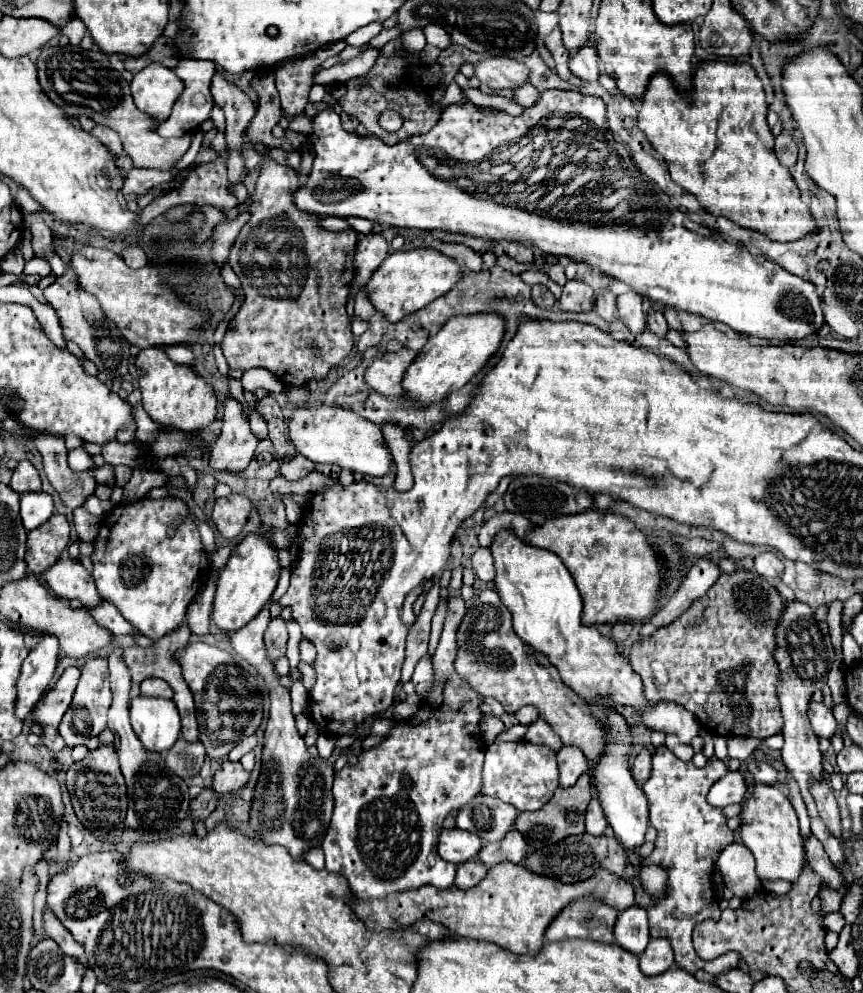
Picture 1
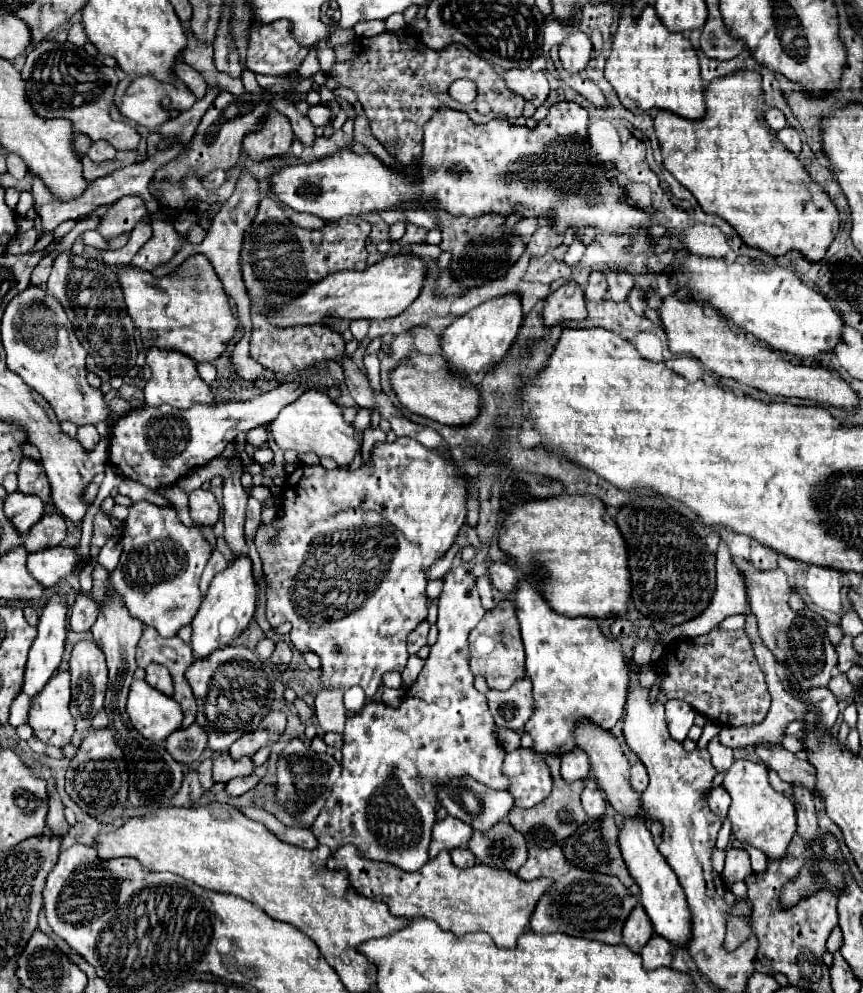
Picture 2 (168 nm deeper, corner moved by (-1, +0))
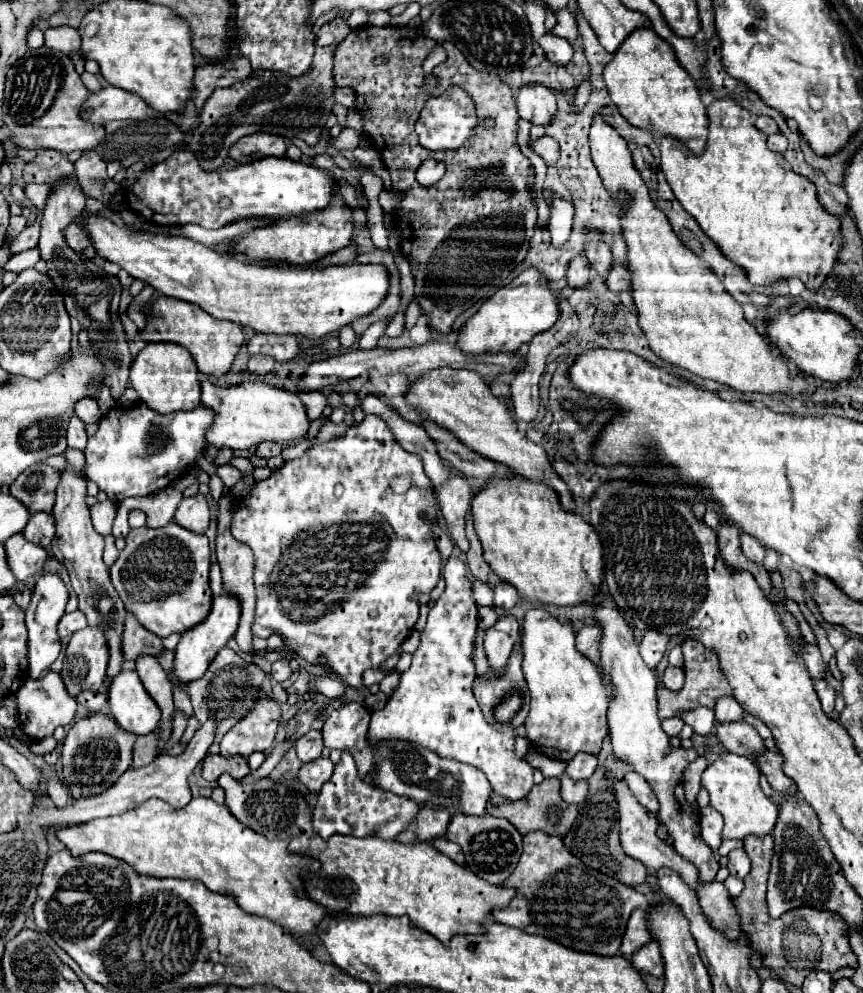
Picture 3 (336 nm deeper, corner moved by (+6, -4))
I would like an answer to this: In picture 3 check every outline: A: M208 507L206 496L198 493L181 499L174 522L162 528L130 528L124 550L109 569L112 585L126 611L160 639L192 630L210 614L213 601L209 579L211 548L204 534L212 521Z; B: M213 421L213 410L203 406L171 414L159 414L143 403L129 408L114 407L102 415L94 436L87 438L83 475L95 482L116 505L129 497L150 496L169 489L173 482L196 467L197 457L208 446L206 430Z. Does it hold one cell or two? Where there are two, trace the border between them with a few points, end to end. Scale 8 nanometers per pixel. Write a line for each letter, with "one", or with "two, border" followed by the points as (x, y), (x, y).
A: two, border (174, 522), (187, 529), (203, 533)
B: one

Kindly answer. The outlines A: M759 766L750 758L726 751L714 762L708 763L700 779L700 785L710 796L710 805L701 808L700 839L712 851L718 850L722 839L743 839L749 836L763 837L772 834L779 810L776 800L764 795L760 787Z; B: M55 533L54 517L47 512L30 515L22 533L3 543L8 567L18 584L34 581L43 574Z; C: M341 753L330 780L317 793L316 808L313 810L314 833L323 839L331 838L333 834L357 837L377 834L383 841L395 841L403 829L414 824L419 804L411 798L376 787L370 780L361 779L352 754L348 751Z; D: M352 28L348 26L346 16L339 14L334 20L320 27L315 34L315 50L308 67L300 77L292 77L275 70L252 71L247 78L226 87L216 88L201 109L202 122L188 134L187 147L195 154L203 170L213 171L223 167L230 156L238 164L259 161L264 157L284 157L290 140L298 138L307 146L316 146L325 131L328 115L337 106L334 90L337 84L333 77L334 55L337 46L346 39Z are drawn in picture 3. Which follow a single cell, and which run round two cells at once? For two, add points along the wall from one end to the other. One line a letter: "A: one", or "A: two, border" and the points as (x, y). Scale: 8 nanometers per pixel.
A: two, border (711, 804), (721, 816), (722, 829), (720, 835), (723, 838)
B: two, border (21, 534), (35, 543), (48, 550)
C: one
D: two, border (288, 143), (278, 134), (250, 133), (242, 136), (229, 148), (229, 155)

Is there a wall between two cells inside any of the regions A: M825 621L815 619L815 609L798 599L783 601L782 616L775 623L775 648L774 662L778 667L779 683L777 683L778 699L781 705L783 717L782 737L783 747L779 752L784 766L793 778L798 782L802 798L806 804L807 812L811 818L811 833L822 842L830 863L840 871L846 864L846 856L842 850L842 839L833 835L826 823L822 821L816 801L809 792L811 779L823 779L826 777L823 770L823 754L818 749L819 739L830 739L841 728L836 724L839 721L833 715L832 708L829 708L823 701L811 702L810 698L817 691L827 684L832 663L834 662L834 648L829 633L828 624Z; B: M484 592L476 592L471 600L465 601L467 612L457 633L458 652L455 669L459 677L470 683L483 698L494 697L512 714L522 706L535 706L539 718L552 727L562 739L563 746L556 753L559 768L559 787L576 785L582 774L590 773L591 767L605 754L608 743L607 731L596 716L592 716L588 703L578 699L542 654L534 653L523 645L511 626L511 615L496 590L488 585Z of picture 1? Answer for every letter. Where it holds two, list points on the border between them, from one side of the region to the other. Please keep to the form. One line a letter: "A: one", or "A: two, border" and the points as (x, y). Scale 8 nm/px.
A: two, border (810, 701), (806, 712), (813, 731), (819, 737)
B: two, border (563, 745), (575, 745), (584, 754), (585, 760), (591, 766)

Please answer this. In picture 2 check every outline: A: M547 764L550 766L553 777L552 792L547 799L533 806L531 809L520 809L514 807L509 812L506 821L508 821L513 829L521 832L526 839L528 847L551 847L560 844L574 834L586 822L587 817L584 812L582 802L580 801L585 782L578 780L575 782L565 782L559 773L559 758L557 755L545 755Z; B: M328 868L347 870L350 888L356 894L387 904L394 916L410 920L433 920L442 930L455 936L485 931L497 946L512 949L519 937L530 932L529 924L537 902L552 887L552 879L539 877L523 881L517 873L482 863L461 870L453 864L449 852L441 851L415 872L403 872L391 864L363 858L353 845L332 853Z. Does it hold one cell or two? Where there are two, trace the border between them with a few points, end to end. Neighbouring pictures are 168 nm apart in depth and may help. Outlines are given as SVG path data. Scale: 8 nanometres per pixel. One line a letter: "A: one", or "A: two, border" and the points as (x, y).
A: one
B: one

